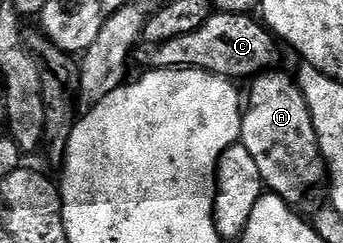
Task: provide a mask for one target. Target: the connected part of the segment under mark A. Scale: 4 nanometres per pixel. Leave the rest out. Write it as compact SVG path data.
M269 70L251 81L246 98L239 143L252 154L263 185L292 206L302 201L309 186L316 186L326 176L325 163L318 153L316 132L309 108L297 84L284 70Z

